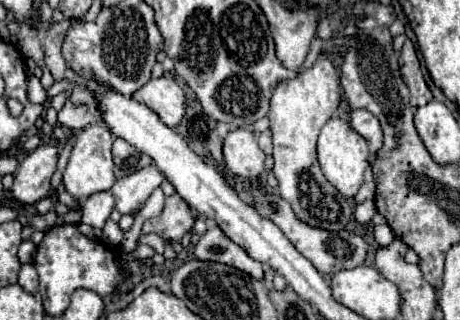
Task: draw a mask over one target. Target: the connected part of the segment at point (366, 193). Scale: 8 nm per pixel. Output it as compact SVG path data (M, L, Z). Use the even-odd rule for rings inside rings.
M370 157L370 165L368 165L368 169L366 169L364 183L362 183L358 195L354 197L356 203L360 203L360 201L364 201L364 199L372 199L374 193L376 193L376 179L374 179L374 173L372 173L372 165L374 165L374 157Z

